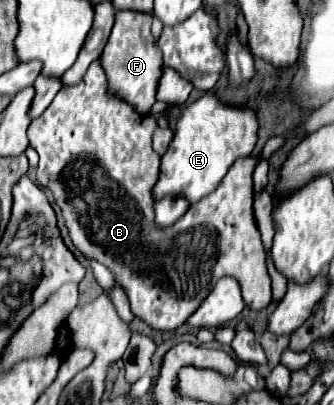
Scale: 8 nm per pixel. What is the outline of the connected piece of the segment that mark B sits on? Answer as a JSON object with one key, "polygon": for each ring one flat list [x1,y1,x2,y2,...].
{"polygon":[[100,60,90,64,80,84,62,86,44,114,32,120,28,138,30,146,40,154,38,182,52,190,56,204,62,208,74,246,88,260,98,260,110,268,116,284,122,284,126,296,130,294,132,314,162,332,182,326,198,310,202,300,210,294,210,288,214,288,222,276,232,276,240,282,248,308,268,308,272,300,272,288,266,270,266,252,252,210,252,172,261,158,269,159,284,144,284,138,270,138,259,156,238,158,212,194,190,204,186,214,170,228,158,228,152,220,152,188,160,176,160,156,152,150,154,128,158,128,154,116,142,116,132,106,108,98,106,76]]}

